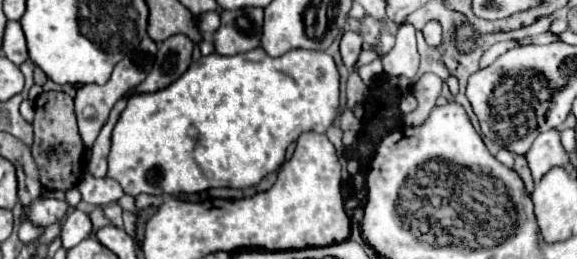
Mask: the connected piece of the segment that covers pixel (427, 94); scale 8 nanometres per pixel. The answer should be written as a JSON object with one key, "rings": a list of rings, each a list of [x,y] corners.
{"rings":[[[427,72],[427,74],[423,74],[423,76],[411,86],[411,92],[413,92],[413,96],[417,98],[419,106],[417,106],[415,112],[403,116],[403,125],[405,127],[421,125],[429,118],[429,114],[431,114],[431,110],[433,110],[433,106],[435,106],[435,100],[439,98],[441,84],[443,84],[443,80],[441,80],[437,74]]]}

